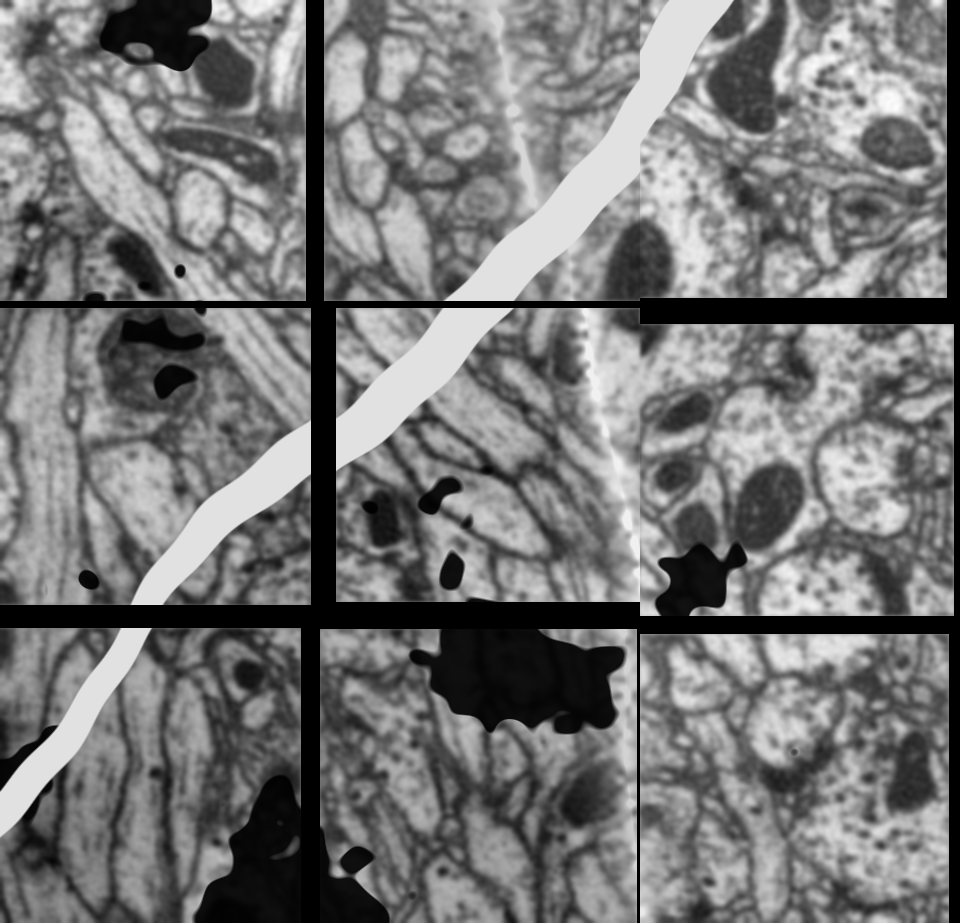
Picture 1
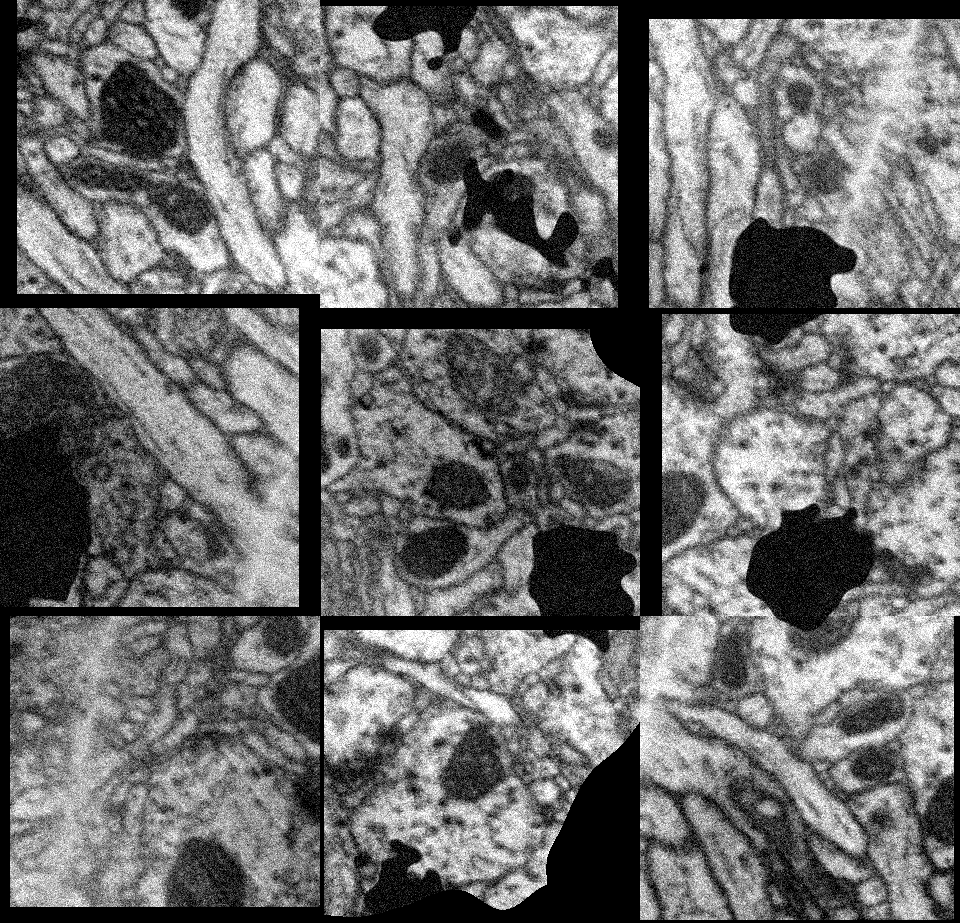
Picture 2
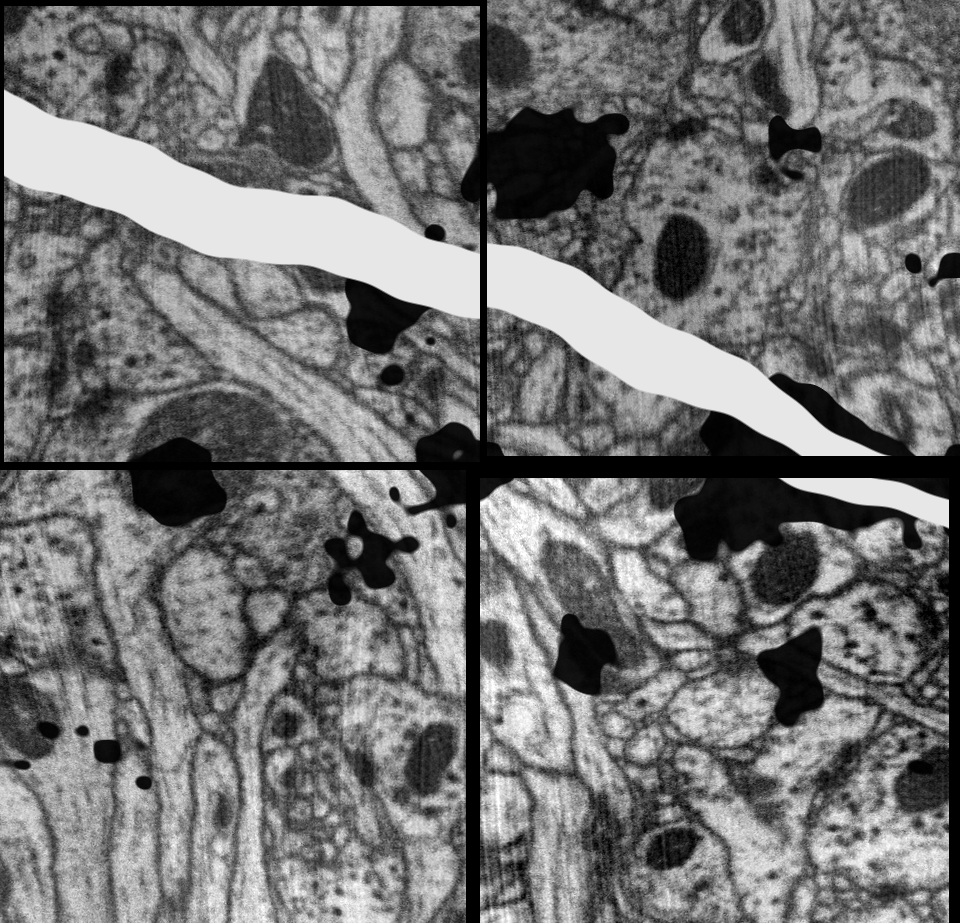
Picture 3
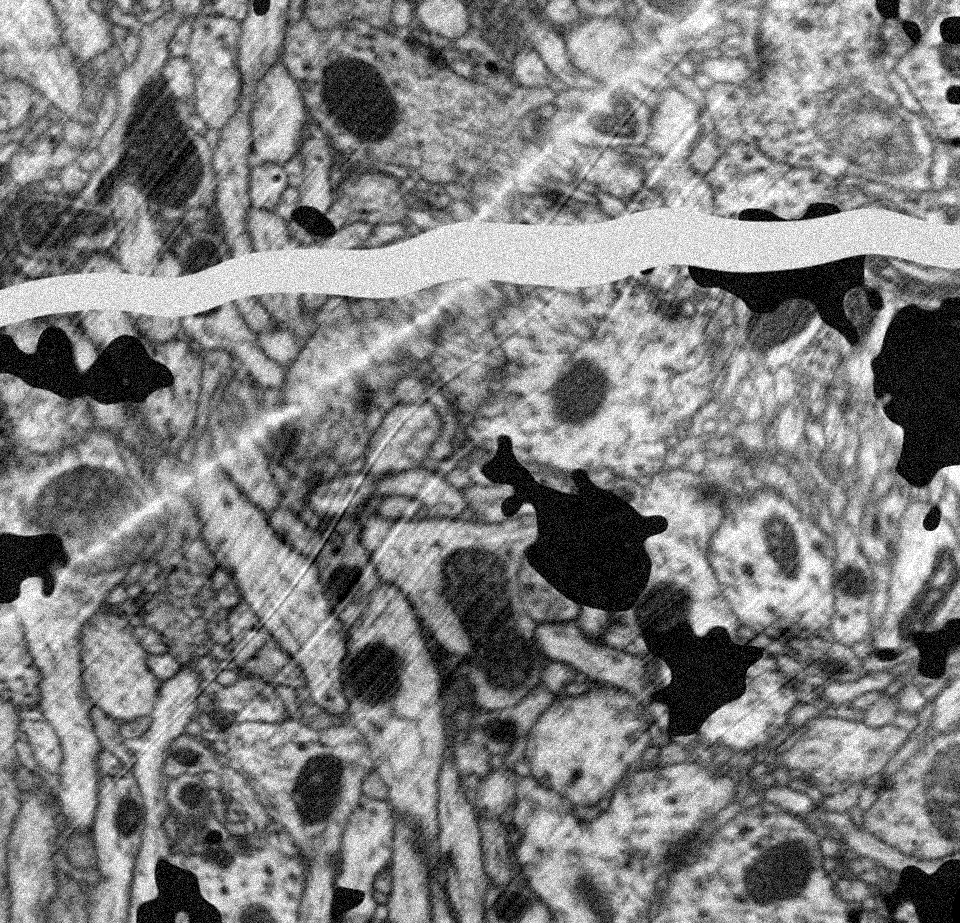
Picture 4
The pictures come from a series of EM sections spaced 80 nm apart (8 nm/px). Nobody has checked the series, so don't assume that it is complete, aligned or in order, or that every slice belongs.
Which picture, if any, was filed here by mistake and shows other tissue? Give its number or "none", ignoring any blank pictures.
none

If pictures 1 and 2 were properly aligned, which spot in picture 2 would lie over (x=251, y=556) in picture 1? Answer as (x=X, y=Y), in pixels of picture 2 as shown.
(x=112, y=577)

